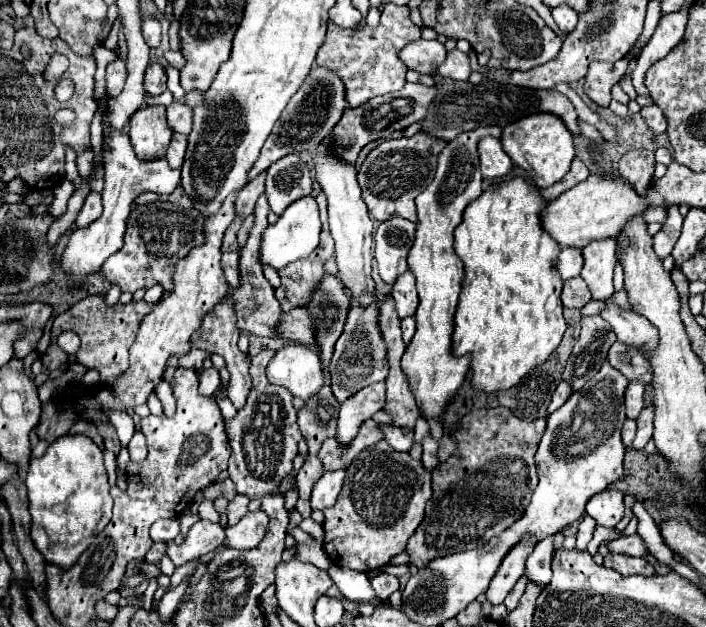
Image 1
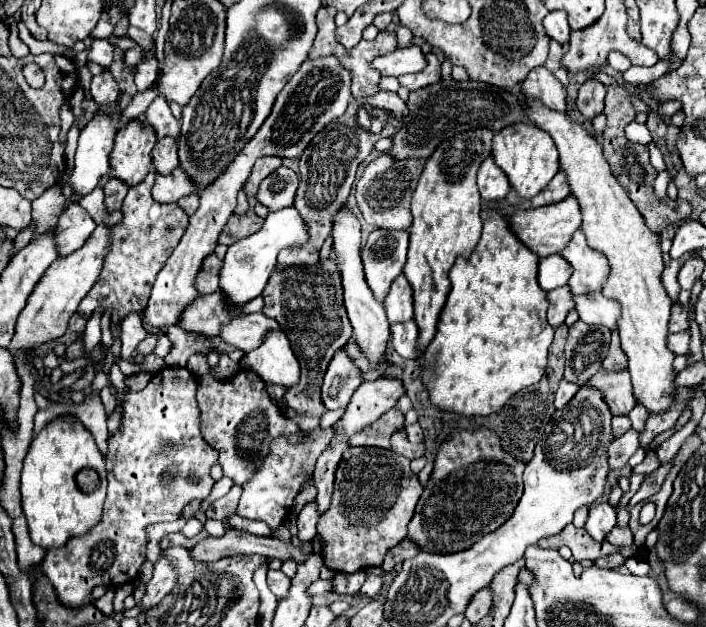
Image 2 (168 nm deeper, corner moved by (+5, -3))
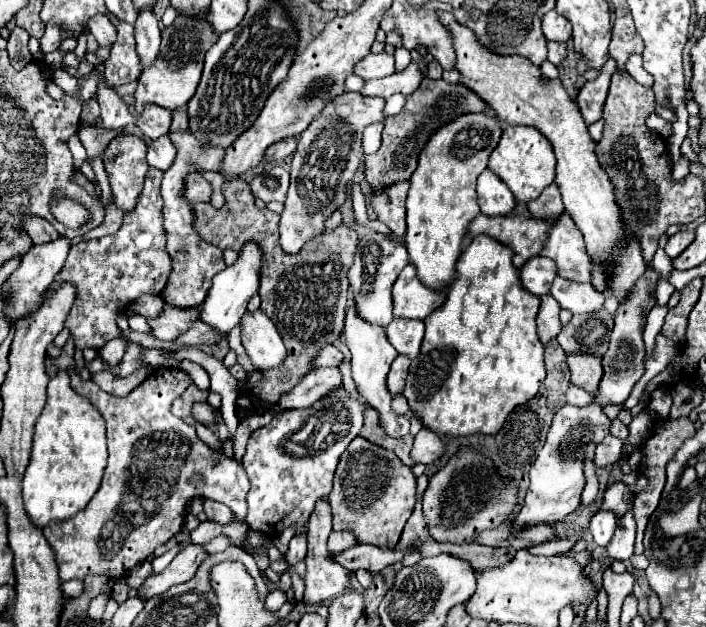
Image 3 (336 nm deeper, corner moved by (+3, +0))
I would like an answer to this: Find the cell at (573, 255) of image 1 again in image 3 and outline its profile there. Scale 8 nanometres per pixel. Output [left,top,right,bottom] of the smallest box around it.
[520,256,558,296]

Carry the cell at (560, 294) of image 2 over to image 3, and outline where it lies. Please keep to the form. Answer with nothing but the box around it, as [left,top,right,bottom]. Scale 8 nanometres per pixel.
[536,294,562,344]

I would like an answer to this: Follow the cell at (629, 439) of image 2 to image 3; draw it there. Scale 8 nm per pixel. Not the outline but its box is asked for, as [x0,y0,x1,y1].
[594,436,622,468]

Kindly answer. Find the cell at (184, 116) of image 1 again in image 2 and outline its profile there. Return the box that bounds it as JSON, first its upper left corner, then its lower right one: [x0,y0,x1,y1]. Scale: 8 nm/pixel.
[138,97,180,139]

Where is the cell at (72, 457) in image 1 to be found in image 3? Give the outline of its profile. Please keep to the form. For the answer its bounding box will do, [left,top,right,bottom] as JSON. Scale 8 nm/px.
[22,370,106,528]

